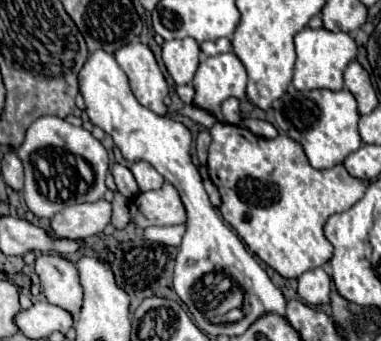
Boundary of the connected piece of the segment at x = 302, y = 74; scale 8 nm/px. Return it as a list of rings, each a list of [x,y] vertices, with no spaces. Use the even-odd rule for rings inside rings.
[[[305,27],[295,35],[297,47],[297,63],[293,75],[293,87],[297,91],[313,91],[313,89],[343,89],[343,71],[349,61],[357,55],[357,45],[347,33],[333,33],[327,29],[311,29]]]

